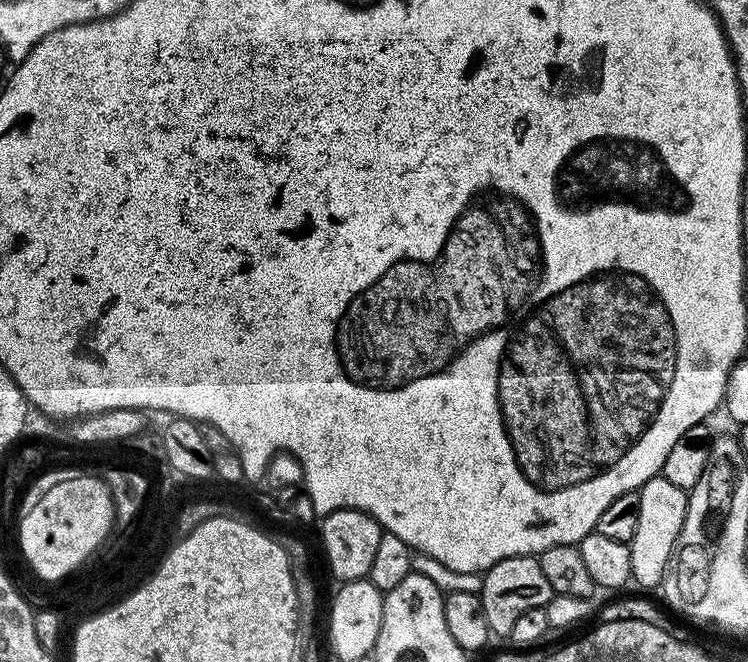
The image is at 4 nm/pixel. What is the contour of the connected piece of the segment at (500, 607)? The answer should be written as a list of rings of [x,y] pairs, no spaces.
[[[511,556],[502,558],[488,571],[483,573],[478,593],[482,602],[482,614],[486,614],[488,631],[493,637],[506,638],[516,619],[526,610],[544,608],[554,595],[546,574],[542,574],[542,566],[536,556]]]

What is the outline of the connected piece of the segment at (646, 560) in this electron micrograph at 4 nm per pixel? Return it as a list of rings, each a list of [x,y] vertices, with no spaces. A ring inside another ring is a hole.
[[[663,474],[647,480],[639,489],[638,530],[630,541],[630,562],[632,563],[632,580],[644,588],[652,588],[661,583],[665,572],[670,567],[673,552],[676,551],[676,539],[684,525],[688,509],[688,492],[674,486]]]

